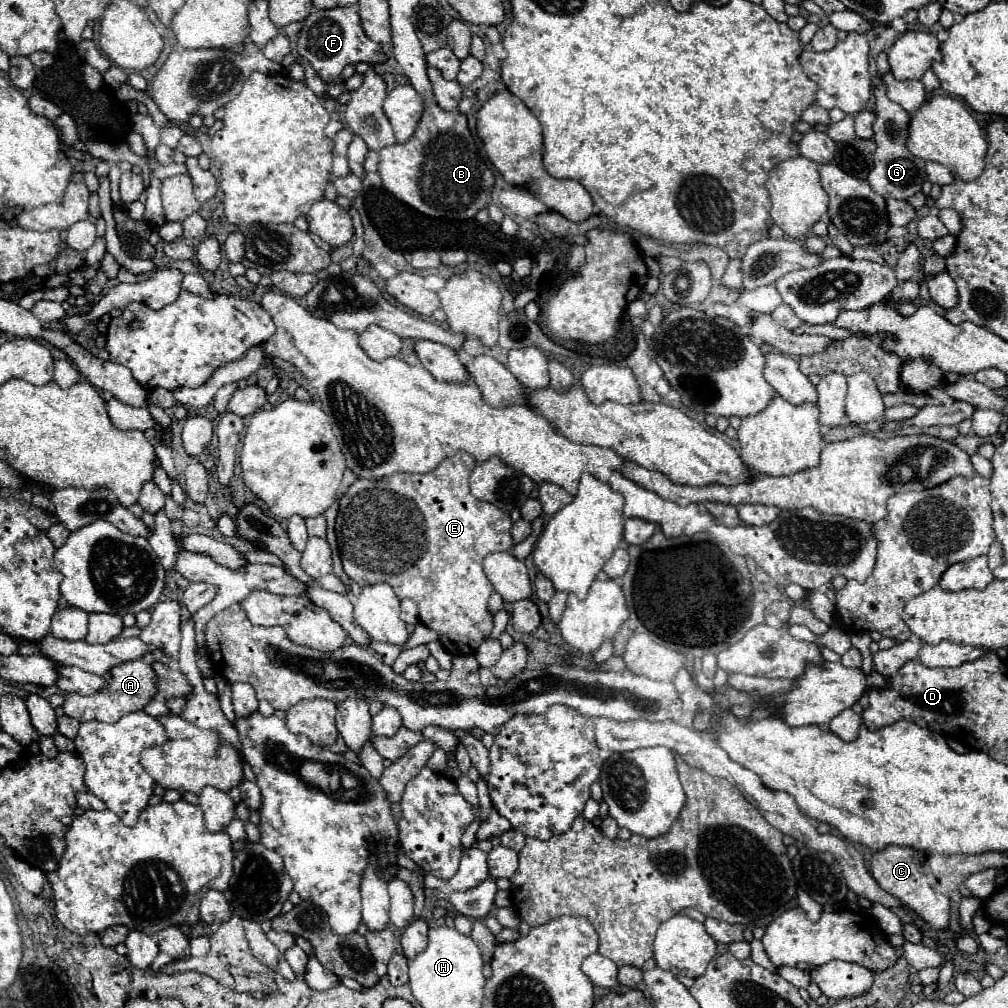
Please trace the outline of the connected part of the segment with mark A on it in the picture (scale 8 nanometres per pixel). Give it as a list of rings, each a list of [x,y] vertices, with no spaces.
[[[160,649],[146,653],[144,657],[136,659],[136,661],[128,661],[122,663],[118,667],[114,667],[110,671],[110,681],[104,689],[100,689],[100,693],[94,695],[78,695],[78,693],[68,693],[66,695],[66,705],[64,711],[68,717],[78,719],[80,723],[84,721],[104,721],[104,723],[116,723],[120,717],[124,717],[126,713],[132,711],[142,711],[144,705],[156,695],[156,685],[154,685],[154,669],[152,669],[152,661],[164,661],[168,663],[170,659],[164,657],[164,653],[160,653]]]

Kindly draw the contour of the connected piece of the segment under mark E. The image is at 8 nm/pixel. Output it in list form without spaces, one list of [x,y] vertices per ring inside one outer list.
[[[460,451],[444,459],[426,475],[394,473],[382,479],[356,479],[340,499],[336,517],[336,539],[344,573],[360,587],[388,583],[400,599],[416,601],[420,621],[438,633],[444,649],[452,655],[476,653],[478,645],[490,635],[492,615],[488,613],[486,603],[494,587],[482,571],[482,561],[488,553],[508,551],[512,547],[510,515],[470,493],[468,477],[474,465],[476,461]]]

